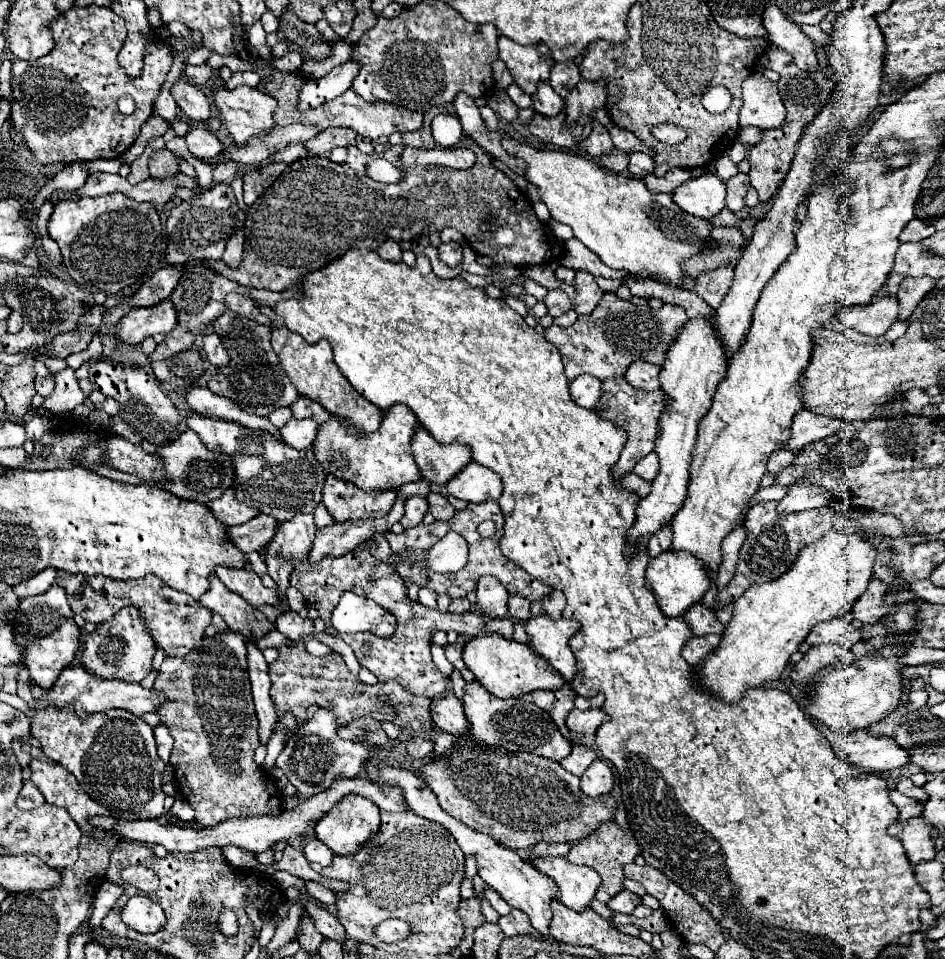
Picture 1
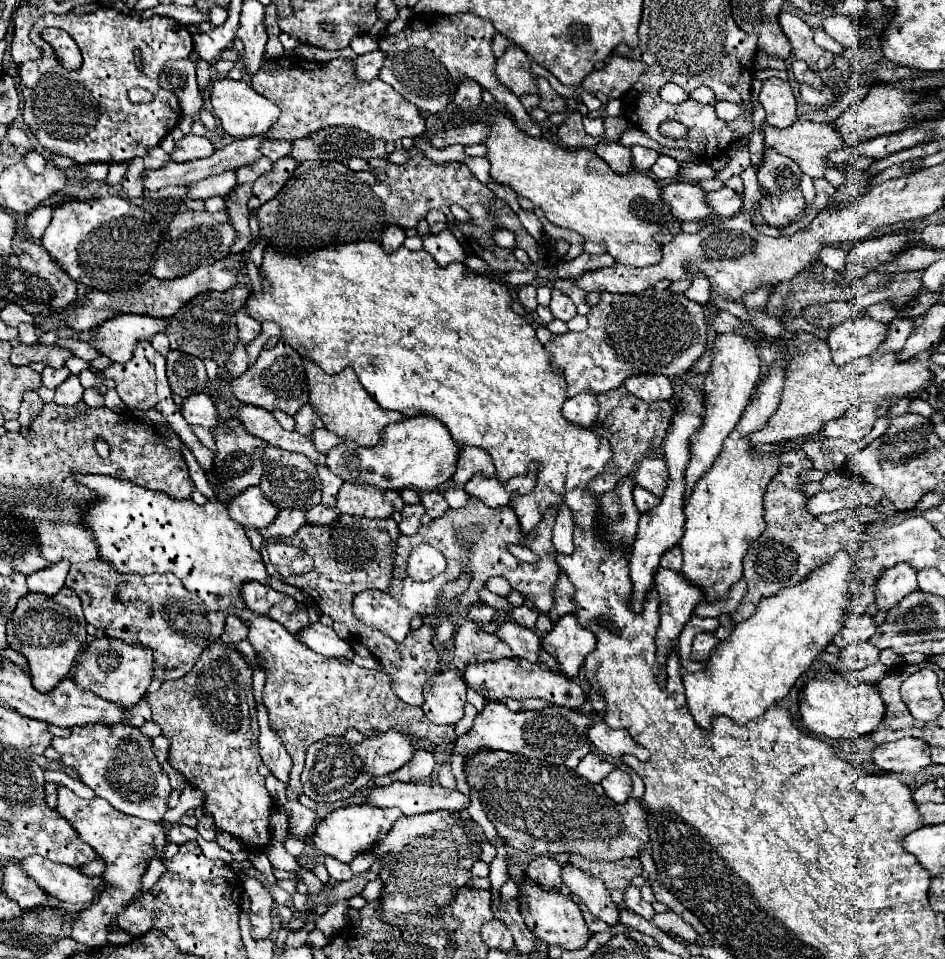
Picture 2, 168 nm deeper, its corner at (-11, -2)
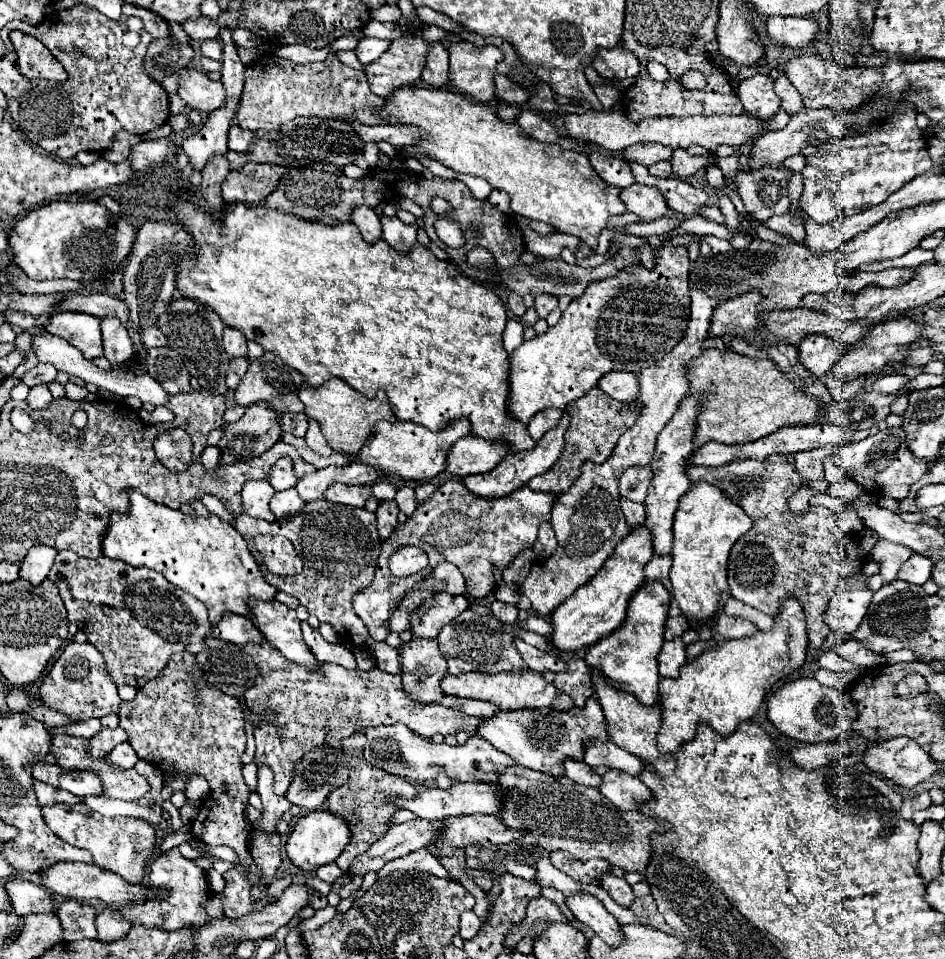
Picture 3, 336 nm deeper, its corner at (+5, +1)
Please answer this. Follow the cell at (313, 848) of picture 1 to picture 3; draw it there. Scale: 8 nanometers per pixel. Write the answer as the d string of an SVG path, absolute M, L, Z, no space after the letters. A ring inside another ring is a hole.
M328 863L328 865L318 867L318 869L316 869L316 875L318 875L322 881L334 883L334 881L336 881L336 879L342 875L342 871L340 871L340 867L338 867L336 863Z

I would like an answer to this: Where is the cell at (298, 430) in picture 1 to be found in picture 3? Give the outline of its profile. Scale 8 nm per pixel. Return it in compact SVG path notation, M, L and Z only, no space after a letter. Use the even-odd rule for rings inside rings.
M308 419L306 443L308 443L310 449L314 449L316 453L320 453L320 455L324 455L324 457L328 457L328 455L334 453L332 447L326 443L326 439L324 439L324 435L322 435L322 431L320 431L320 425L318 425L316 421L312 421L312 419Z

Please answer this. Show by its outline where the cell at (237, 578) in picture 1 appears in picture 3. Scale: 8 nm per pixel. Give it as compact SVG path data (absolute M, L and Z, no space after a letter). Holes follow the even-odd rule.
M248 601L252 609L252 621L262 631L262 635L290 661L308 667L310 671L320 669L320 661L308 651L308 645L302 639L300 619L296 611L288 609L278 601Z

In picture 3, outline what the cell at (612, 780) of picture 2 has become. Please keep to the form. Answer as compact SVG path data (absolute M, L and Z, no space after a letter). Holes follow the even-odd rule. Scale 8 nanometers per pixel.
M606 771L600 793L622 811L638 811L642 803L652 799L650 789L638 777L626 775L622 771Z

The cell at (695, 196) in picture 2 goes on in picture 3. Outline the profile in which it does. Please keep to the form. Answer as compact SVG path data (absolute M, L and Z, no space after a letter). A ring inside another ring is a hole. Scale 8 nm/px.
M638 183L622 189L620 199L626 205L626 211L638 215L640 221L654 221L658 217L664 217L668 211L666 201L658 189Z

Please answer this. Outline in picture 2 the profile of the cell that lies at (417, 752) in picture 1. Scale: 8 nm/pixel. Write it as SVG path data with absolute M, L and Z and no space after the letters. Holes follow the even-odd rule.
M416 750L416 758L412 758L412 762L408 762L406 766L402 766L400 770L392 772L392 774L386 774L386 776L380 776L380 778L374 778L372 784L376 786L386 786L386 784L392 784L392 782L418 782L418 780L424 780L432 774L434 770L434 754L428 752L428 750Z

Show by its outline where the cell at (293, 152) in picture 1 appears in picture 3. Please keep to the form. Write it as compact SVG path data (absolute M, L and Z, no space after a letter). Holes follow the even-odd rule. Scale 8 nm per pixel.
M232 125L228 131L228 147L230 151L238 151L238 153L246 153L248 147L252 143L252 131L244 131L238 125Z

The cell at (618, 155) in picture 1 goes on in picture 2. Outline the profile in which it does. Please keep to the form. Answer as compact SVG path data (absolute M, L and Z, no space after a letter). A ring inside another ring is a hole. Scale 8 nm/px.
M632 146L630 150L632 150L632 166L634 166L634 170L638 170L638 172L650 170L650 166L652 166L652 164L656 162L656 158L658 158L658 152L648 150L648 148L644 148L644 146Z

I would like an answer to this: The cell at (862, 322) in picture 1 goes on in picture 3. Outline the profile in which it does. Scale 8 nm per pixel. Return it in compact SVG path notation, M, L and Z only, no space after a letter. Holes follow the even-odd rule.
M808 335L798 345L798 361L806 367L806 371L822 379L832 363L836 363L838 357L844 353L844 349L844 345L824 335Z

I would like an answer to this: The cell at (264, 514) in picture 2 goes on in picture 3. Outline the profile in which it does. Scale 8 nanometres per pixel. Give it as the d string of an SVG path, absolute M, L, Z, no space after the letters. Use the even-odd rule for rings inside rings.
M260 479L260 481L246 481L244 489L242 489L242 505L244 505L244 513L250 517L260 517L266 521L276 521L276 517L272 515L272 509L268 507L270 497L276 491L270 487L268 479Z

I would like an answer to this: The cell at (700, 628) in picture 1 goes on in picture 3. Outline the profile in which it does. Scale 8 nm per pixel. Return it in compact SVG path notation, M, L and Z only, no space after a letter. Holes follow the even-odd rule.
M678 615L678 617L668 617L668 621L666 621L666 633L664 633L664 639L668 641L668 637L670 639L674 639L674 637L680 637L684 631L688 631L690 629L690 625L688 625L688 621L686 621L686 617L684 615Z

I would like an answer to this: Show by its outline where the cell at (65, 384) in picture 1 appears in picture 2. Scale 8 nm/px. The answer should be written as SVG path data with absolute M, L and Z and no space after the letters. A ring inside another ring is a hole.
M72 374L68 380L64 380L64 382L56 388L56 398L54 398L54 402L60 404L60 406L76 406L76 404L82 400L82 394L84 394L84 388L82 388L82 384L80 384L80 378Z

